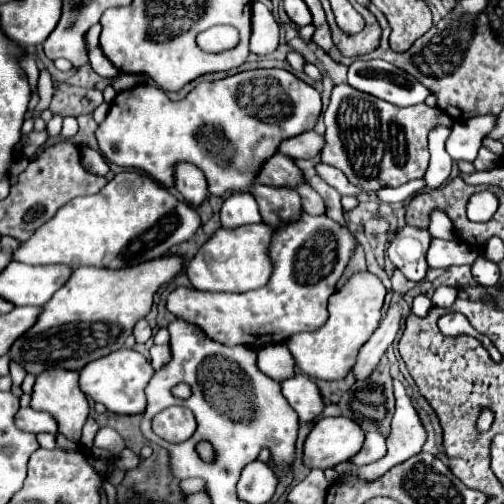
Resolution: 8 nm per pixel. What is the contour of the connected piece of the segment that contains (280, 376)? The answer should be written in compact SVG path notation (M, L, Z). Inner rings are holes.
M285 343L267 345L259 349L257 367L277 383L283 383L285 379L291 379L295 375L295 359Z

